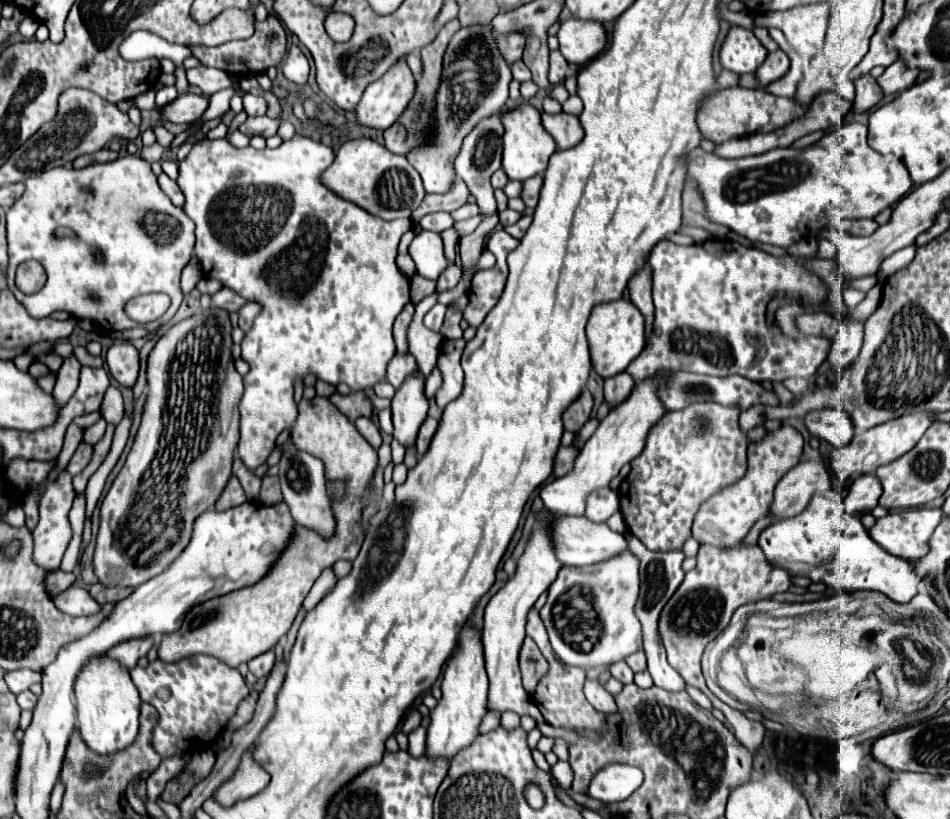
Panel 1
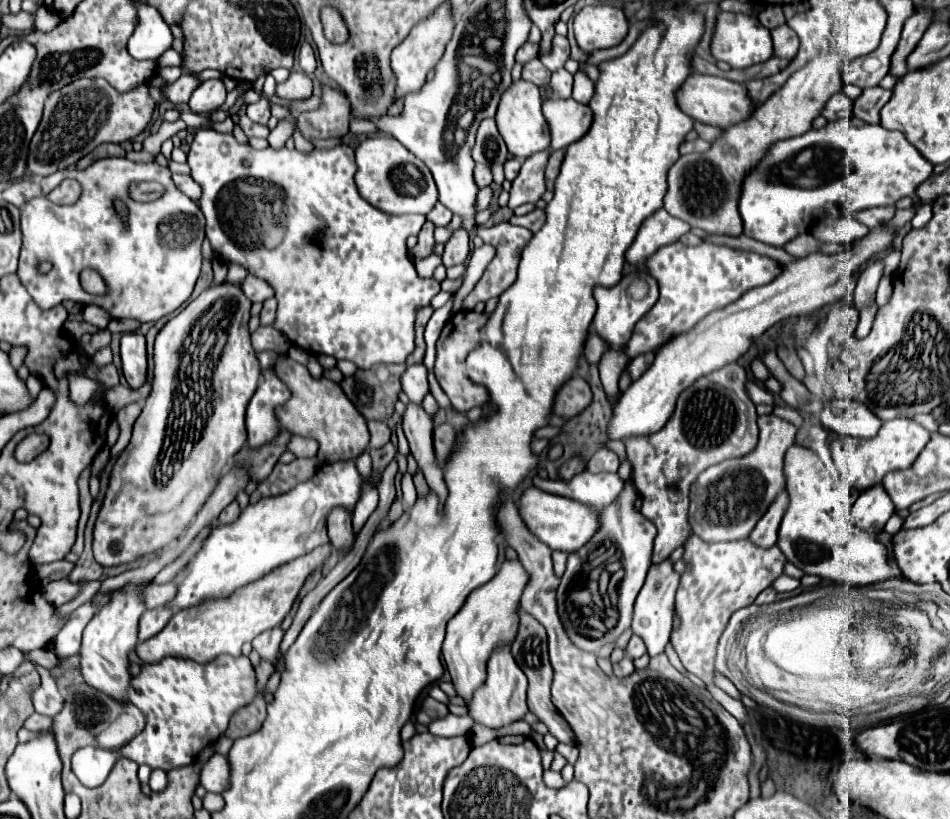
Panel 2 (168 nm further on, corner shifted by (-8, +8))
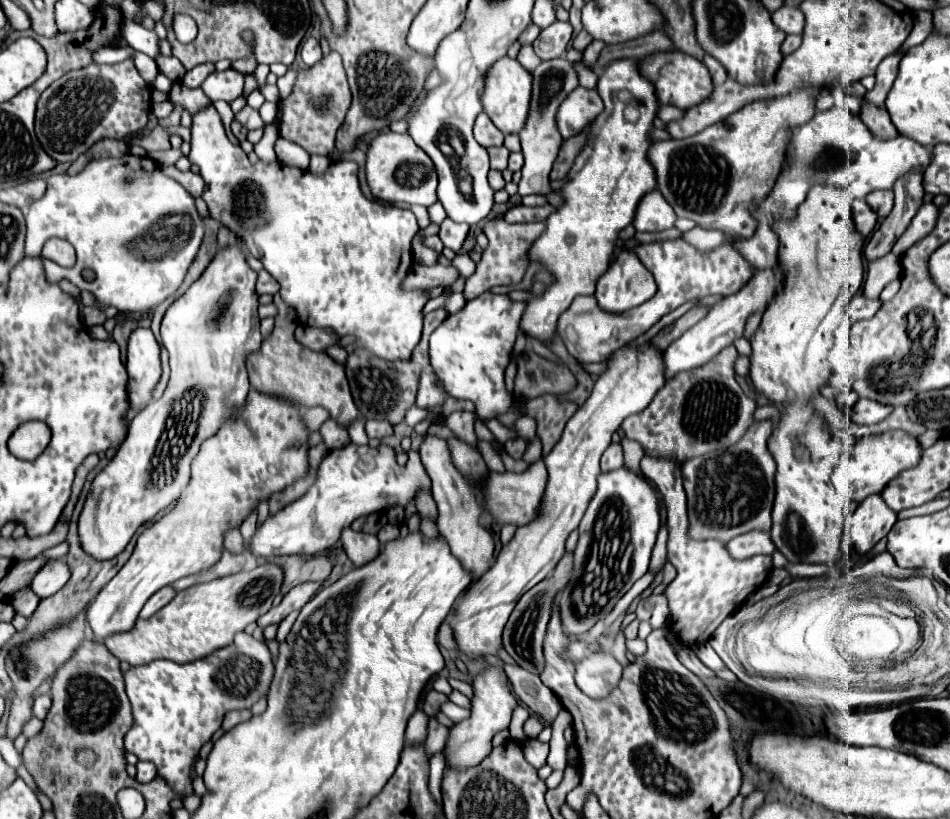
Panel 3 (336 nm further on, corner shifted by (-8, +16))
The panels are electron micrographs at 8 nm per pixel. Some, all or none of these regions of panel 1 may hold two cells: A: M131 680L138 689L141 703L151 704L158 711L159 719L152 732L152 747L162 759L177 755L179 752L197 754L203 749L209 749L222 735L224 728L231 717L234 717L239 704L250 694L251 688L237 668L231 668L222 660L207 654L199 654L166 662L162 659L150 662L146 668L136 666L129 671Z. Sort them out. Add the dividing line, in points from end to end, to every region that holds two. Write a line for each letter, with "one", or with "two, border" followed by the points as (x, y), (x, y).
A: one

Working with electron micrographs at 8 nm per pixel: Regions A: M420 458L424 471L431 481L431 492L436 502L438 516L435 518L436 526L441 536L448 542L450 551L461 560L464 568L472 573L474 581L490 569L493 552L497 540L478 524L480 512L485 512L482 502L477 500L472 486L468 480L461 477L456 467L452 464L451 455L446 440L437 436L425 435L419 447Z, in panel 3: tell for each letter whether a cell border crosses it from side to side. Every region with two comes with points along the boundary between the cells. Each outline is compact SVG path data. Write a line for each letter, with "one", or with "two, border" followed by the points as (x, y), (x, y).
A: one

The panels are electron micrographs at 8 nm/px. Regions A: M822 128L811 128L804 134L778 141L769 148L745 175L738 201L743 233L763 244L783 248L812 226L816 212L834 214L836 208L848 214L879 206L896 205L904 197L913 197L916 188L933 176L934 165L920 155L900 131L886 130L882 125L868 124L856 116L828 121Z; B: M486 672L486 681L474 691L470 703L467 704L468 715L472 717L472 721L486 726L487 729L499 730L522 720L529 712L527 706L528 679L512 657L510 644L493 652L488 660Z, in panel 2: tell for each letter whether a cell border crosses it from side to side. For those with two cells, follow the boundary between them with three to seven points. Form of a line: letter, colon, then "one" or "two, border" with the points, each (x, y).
A: one
B: one

